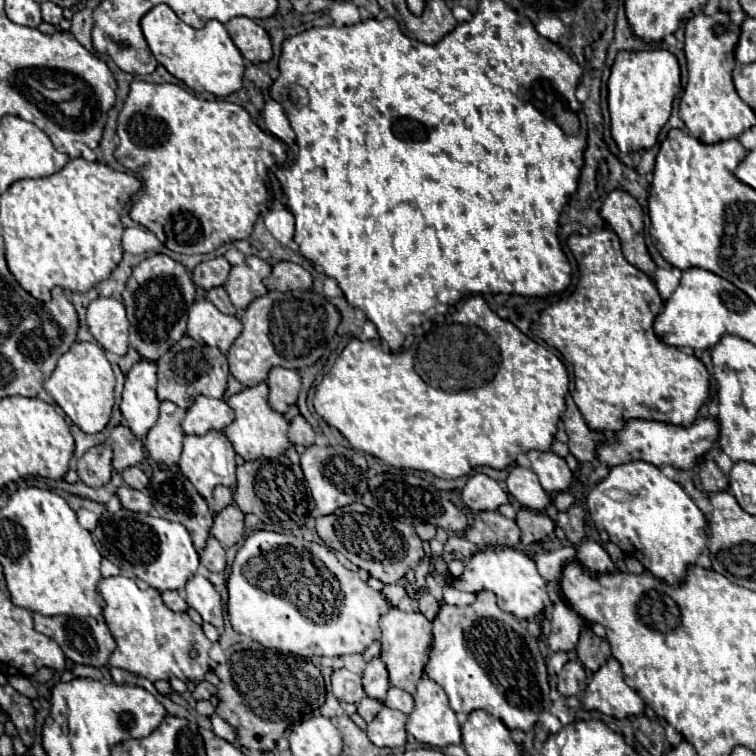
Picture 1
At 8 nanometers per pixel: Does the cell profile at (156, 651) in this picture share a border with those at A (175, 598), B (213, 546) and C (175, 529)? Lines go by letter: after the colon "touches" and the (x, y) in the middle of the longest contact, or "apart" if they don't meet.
A: touches (170, 607)
B: apart
C: touches (152, 587)

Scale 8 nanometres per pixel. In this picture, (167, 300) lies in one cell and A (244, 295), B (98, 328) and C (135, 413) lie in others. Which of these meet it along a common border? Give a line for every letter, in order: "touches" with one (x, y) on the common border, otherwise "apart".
A: apart
B: touches (128, 322)
C: touches (147, 360)

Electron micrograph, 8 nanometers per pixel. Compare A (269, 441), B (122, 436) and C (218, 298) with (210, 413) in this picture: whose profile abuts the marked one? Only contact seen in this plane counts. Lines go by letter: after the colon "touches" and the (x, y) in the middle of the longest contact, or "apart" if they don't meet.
A: touches (232, 411)
B: apart
C: apart

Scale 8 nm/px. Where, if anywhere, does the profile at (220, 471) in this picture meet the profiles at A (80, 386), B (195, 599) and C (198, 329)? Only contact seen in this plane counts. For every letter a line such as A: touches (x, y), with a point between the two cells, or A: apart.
A: apart
B: apart
C: apart

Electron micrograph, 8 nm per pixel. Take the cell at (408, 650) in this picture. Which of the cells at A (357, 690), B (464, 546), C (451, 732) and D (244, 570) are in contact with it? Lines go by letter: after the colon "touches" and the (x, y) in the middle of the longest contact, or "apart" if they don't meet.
A: apart
B: apart
C: touches (417, 684)
D: touches (379, 623)

